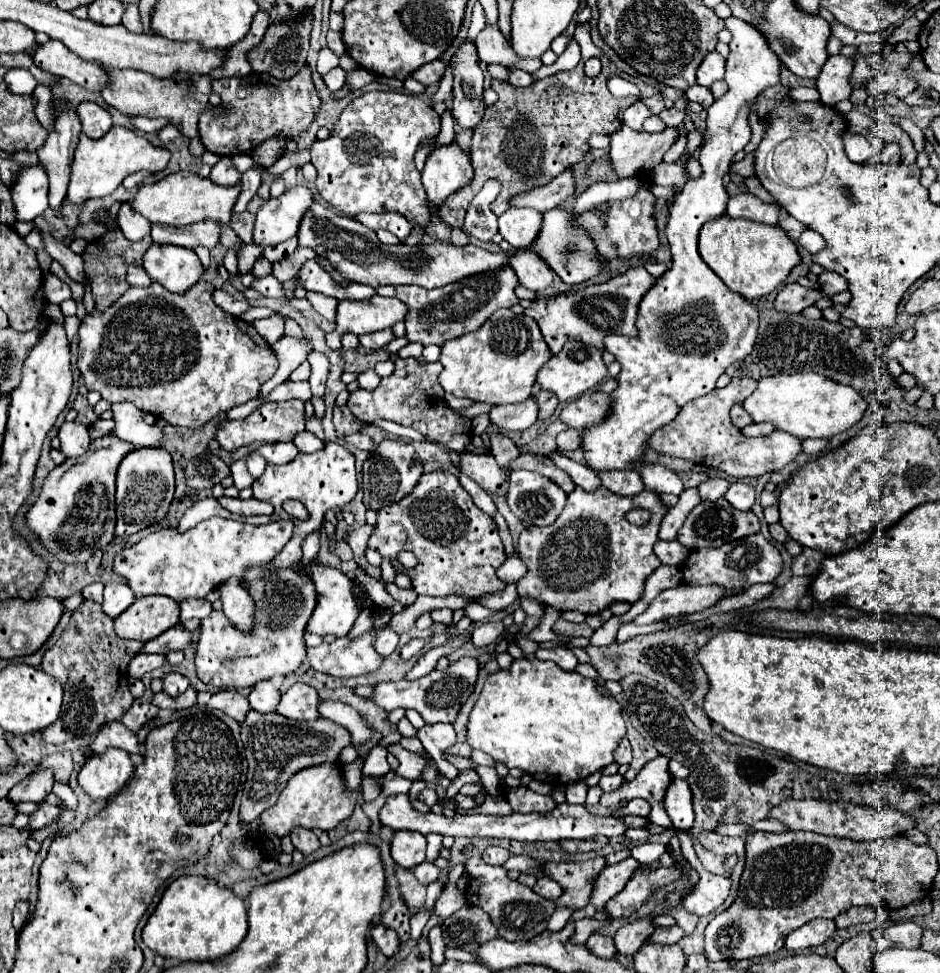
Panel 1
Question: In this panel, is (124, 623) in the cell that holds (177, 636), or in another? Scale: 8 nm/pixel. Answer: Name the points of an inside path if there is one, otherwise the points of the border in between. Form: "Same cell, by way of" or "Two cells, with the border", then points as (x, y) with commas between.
Two cells, with the border (146, 643), (178, 624)

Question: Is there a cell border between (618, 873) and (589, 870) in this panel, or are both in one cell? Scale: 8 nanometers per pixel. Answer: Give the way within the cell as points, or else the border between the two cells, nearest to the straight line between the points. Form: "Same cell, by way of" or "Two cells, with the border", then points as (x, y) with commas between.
Two cells, with the border (589, 903), (592, 891), (594, 890), (594, 883), (606, 866)

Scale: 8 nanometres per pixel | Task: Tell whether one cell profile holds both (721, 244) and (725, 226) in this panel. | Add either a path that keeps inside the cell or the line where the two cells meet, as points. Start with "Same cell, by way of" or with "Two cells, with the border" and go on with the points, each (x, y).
Same cell, by way of (729, 233)

